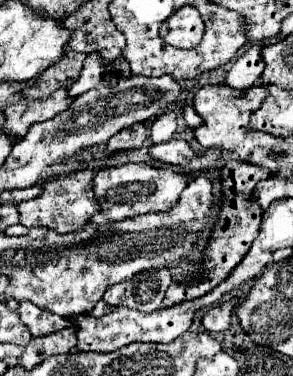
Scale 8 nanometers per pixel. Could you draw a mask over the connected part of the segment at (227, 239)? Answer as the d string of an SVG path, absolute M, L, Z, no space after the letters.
M231 159L225 163L223 171L223 211L219 213L219 221L215 223L215 231L211 235L209 249L205 251L205 263L203 263L203 279L197 279L193 283L171 283L171 287L165 293L163 305L161 307L171 307L189 299L197 299L205 293L209 293L215 285L219 285L227 275L237 267L237 263L247 255L251 249L251 243L255 241L259 233L259 223L261 223L261 213L263 209L255 203L255 185L263 179L267 179L271 173L263 167L255 167L251 163Z

